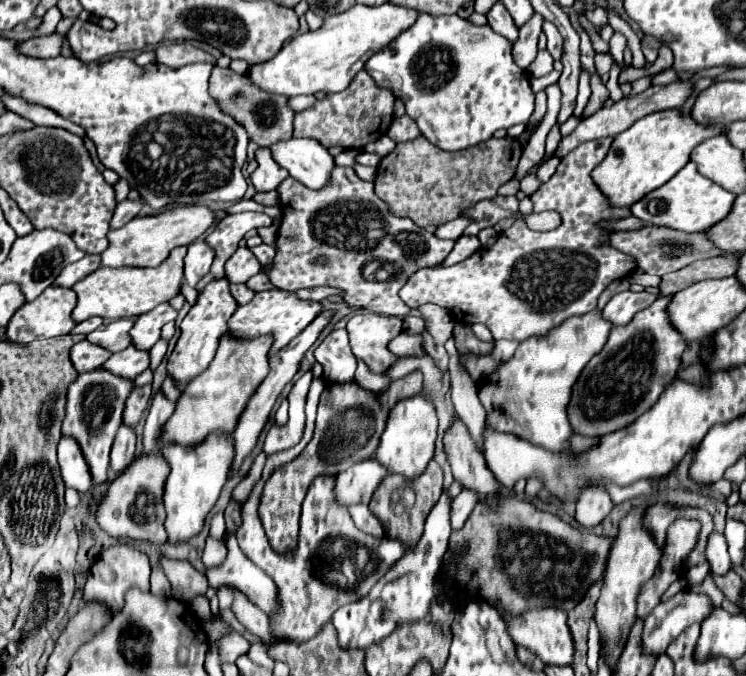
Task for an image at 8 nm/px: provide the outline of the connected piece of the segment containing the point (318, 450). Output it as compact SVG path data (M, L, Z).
M411 372L409 376L395 380L389 388L387 394L383 396L373 396L371 392L359 388L355 382L349 384L327 384L319 408L317 408L317 424L315 424L315 434L307 448L301 452L293 464L285 464L277 468L269 480L265 482L261 502L259 502L259 518L263 524L263 530L277 552L287 552L297 546L297 534L299 534L299 514L301 514L301 504L305 498L305 492L309 484L317 476L325 474L339 474L345 468L351 468L353 464L367 460L375 454L379 438L385 430L385 422L389 416L389 410L393 404L405 398L413 398L415 394L421 392L423 384L423 374L421 372Z

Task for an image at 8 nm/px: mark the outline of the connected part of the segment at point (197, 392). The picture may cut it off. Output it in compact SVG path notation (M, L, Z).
M225 332L219 340L217 354L209 364L209 368L199 378L195 378L187 386L187 390L179 396L175 412L169 418L169 424L165 424L165 440L161 440L161 444L173 440L177 444L193 446L201 444L201 440L205 440L209 432L217 430L233 432L249 398L255 394L259 384L269 374L267 354L271 346L273 346L273 334L241 340Z

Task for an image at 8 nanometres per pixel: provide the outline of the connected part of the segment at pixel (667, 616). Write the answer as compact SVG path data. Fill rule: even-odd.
M687 590L675 594L667 602L661 602L651 610L649 618L645 618L641 634L643 654L663 654L681 630L689 624L703 622L711 612L713 608L705 594L693 594Z

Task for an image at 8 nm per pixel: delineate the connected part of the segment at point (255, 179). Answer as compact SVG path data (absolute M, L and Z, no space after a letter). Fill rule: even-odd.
M259 148L255 152L255 158L259 162L257 170L251 174L251 184L255 186L257 192L271 192L277 190L277 186L289 176L285 168L281 168L271 156L267 148Z

